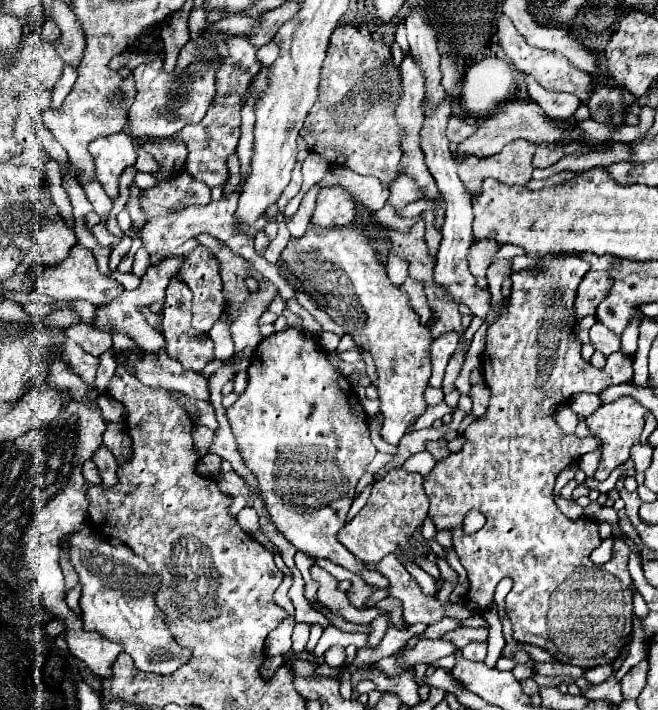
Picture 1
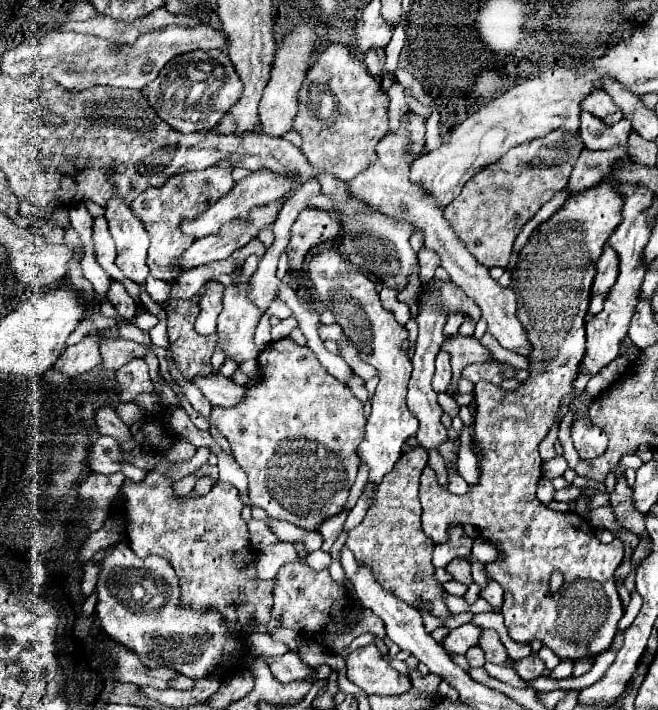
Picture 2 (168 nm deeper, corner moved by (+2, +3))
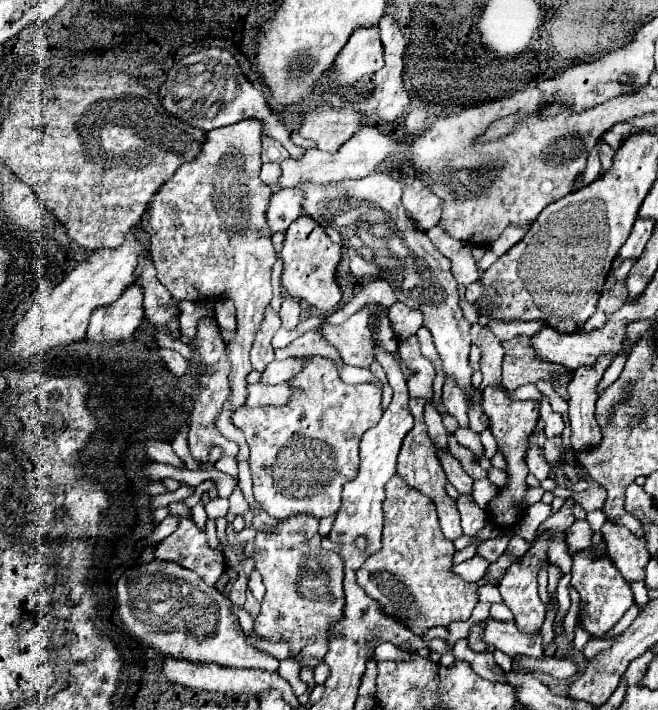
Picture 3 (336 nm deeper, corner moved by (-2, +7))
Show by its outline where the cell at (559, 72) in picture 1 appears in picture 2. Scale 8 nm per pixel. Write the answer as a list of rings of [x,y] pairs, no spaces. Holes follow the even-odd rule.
[[[598,91],[598,95],[590,95],[590,99],[586,99],[586,103],[582,103],[582,107],[590,115],[602,119],[606,125],[614,125],[624,117],[622,111],[614,105],[612,97],[604,91]]]

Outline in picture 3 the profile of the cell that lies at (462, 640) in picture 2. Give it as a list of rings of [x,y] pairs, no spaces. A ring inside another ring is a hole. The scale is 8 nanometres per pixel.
[[[486,619],[486,631],[482,633],[484,643],[494,645],[502,653],[514,657],[514,655],[530,655],[530,657],[542,657],[542,637],[526,635],[516,629],[514,621],[496,621]]]

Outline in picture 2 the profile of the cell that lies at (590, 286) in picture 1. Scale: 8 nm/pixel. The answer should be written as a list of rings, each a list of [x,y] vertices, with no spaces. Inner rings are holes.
[[[606,245],[602,259],[598,259],[598,279],[594,279],[594,295],[610,291],[618,277],[618,255],[616,251]]]

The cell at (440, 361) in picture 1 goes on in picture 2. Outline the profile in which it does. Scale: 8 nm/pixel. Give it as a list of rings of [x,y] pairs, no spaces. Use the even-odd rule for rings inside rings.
[[[440,351],[436,359],[436,375],[432,379],[432,389],[436,393],[446,393],[448,385],[452,379],[452,369],[450,369],[450,355],[446,351]]]

